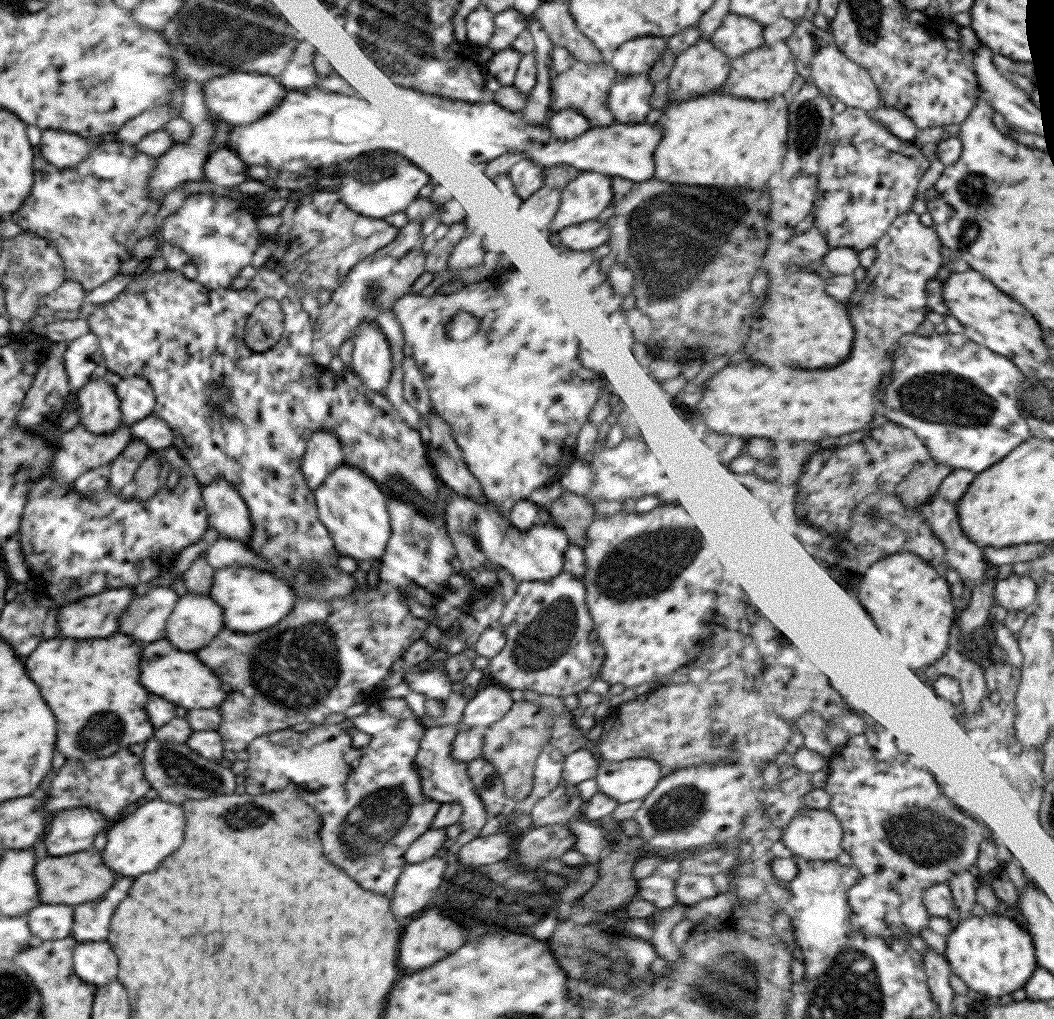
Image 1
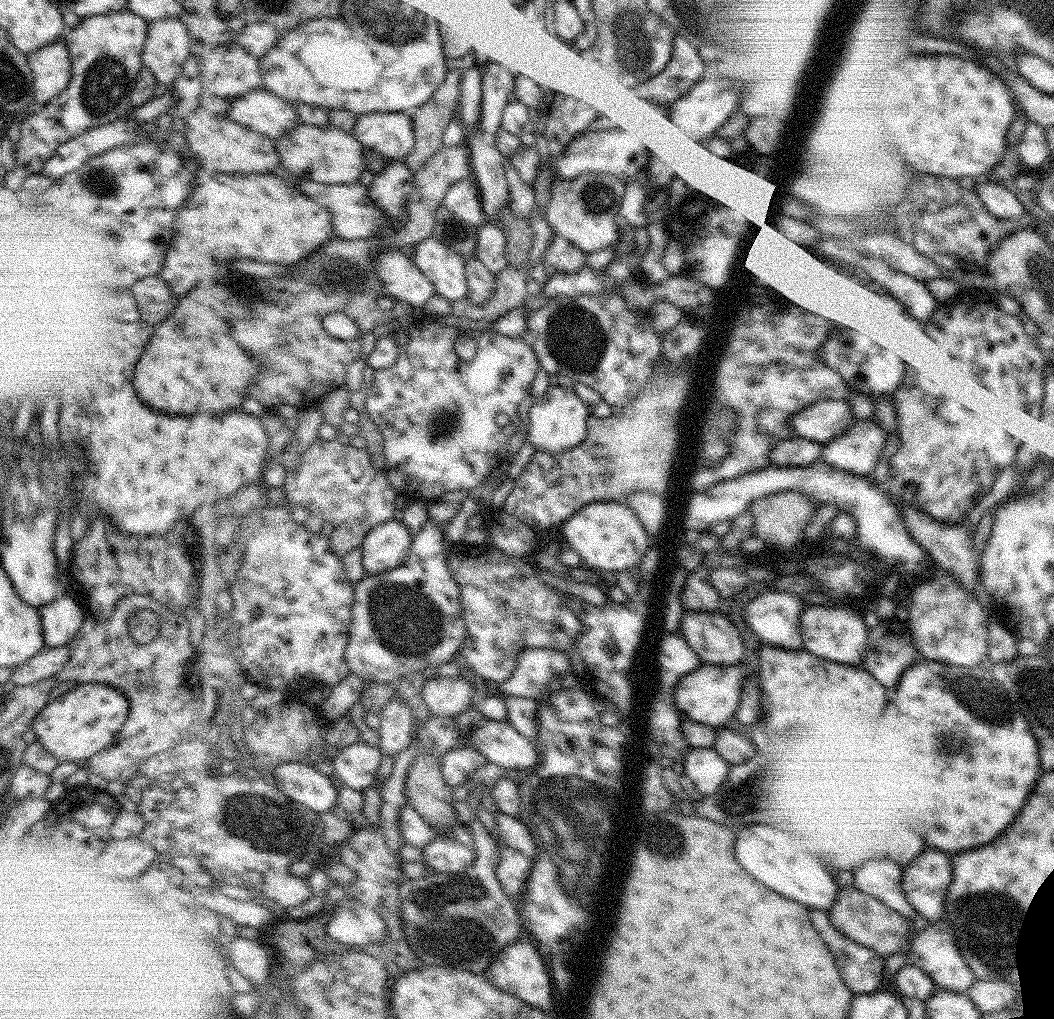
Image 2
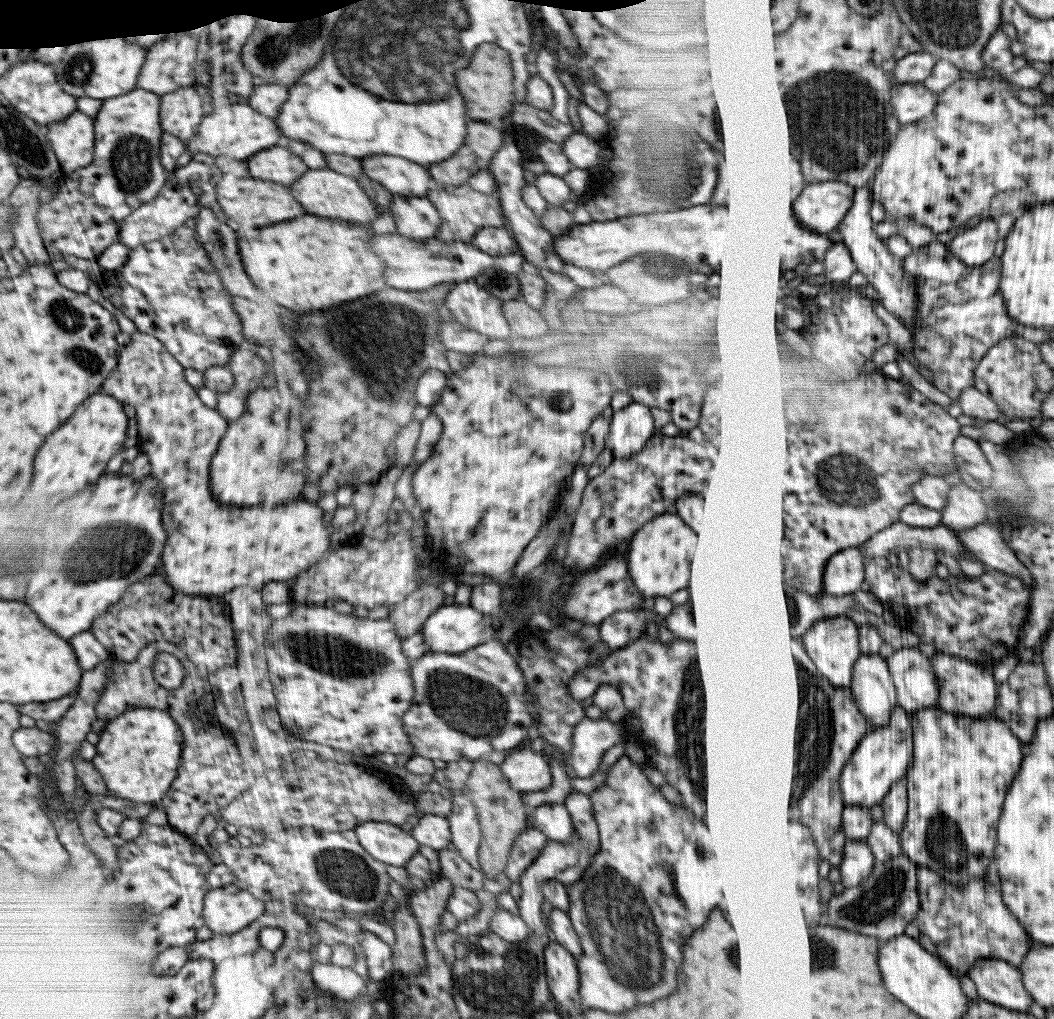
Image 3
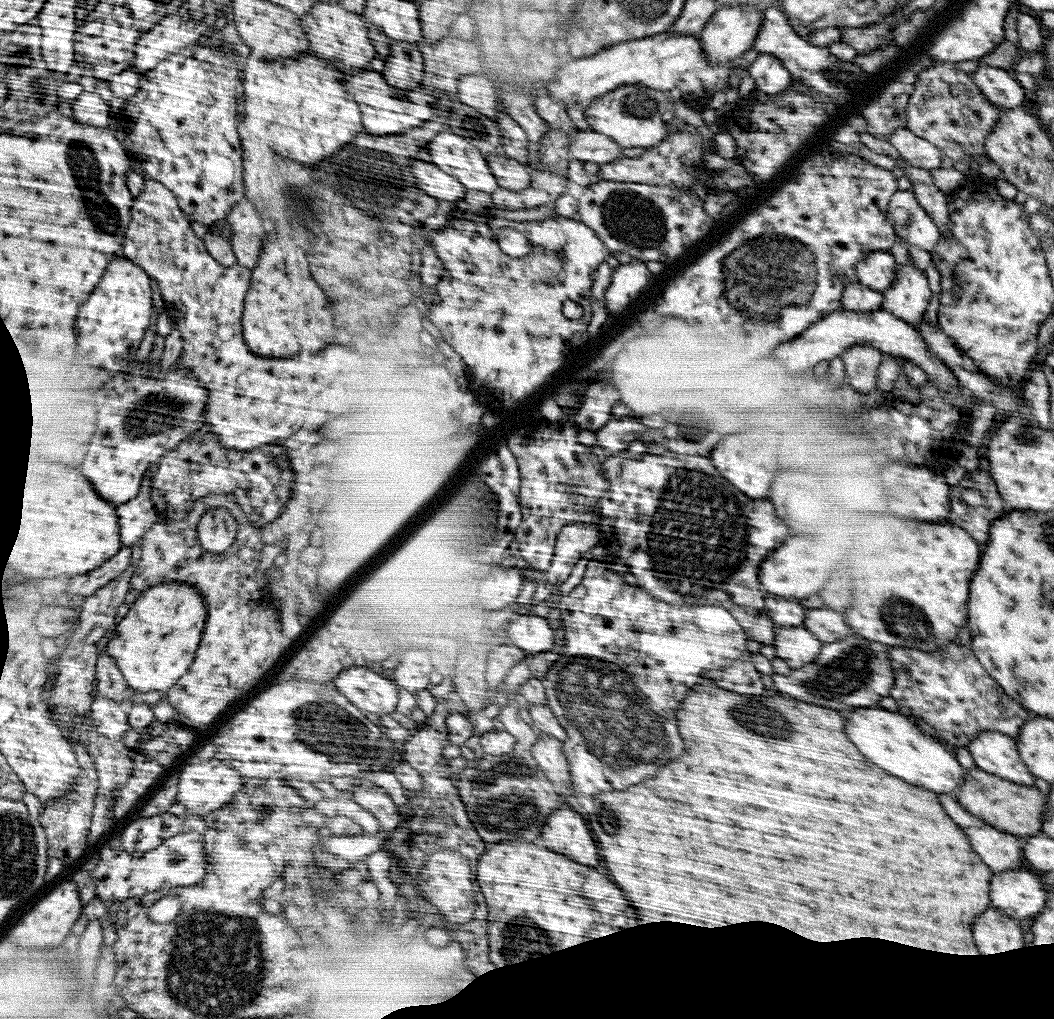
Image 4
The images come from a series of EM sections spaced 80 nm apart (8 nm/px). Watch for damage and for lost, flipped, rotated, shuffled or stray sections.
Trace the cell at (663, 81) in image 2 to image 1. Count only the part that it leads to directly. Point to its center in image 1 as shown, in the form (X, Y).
(295, 75)

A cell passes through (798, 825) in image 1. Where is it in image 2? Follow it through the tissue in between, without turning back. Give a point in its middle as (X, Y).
(126, 856)

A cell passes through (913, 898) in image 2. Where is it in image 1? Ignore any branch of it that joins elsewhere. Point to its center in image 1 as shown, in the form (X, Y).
(19, 821)

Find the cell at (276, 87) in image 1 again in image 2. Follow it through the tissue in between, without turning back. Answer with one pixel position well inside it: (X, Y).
(697, 116)

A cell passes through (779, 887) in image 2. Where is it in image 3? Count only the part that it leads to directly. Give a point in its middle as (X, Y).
(917, 977)

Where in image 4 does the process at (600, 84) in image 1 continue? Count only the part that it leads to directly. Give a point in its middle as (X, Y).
(446, 62)

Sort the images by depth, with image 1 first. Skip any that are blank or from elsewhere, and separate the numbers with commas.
1, 3, 4, 2

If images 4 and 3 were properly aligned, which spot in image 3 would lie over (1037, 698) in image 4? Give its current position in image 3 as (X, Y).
(1048, 929)

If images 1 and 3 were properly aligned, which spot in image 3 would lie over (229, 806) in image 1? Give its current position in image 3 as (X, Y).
(834, 939)

